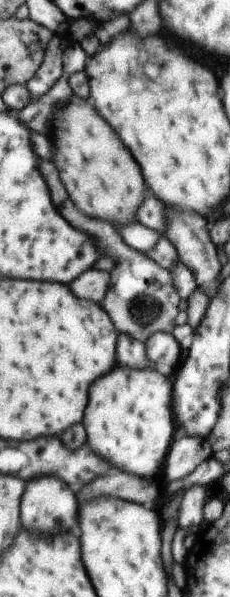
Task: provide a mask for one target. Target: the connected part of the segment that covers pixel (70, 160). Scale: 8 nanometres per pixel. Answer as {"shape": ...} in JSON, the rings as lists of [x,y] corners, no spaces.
{"shape":[[[72,95],[68,107],[52,121],[52,129],[54,163],[60,169],[72,201],[93,218],[109,221],[116,227],[134,221],[136,211],[146,197],[146,181],[132,151],[122,143],[98,109],[88,99]]]}

